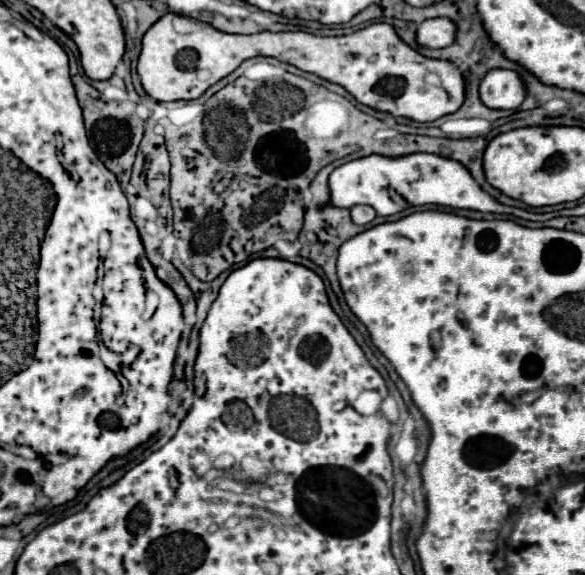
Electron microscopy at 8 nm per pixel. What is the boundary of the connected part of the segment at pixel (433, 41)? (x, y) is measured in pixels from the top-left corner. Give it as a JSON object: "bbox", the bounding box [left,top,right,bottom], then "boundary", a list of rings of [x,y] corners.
{"bbox":[417,18,457,48],"boundary":[[[431,18],[417,28],[417,42],[427,48],[445,48],[453,44],[455,36],[457,26],[449,18]]]}

